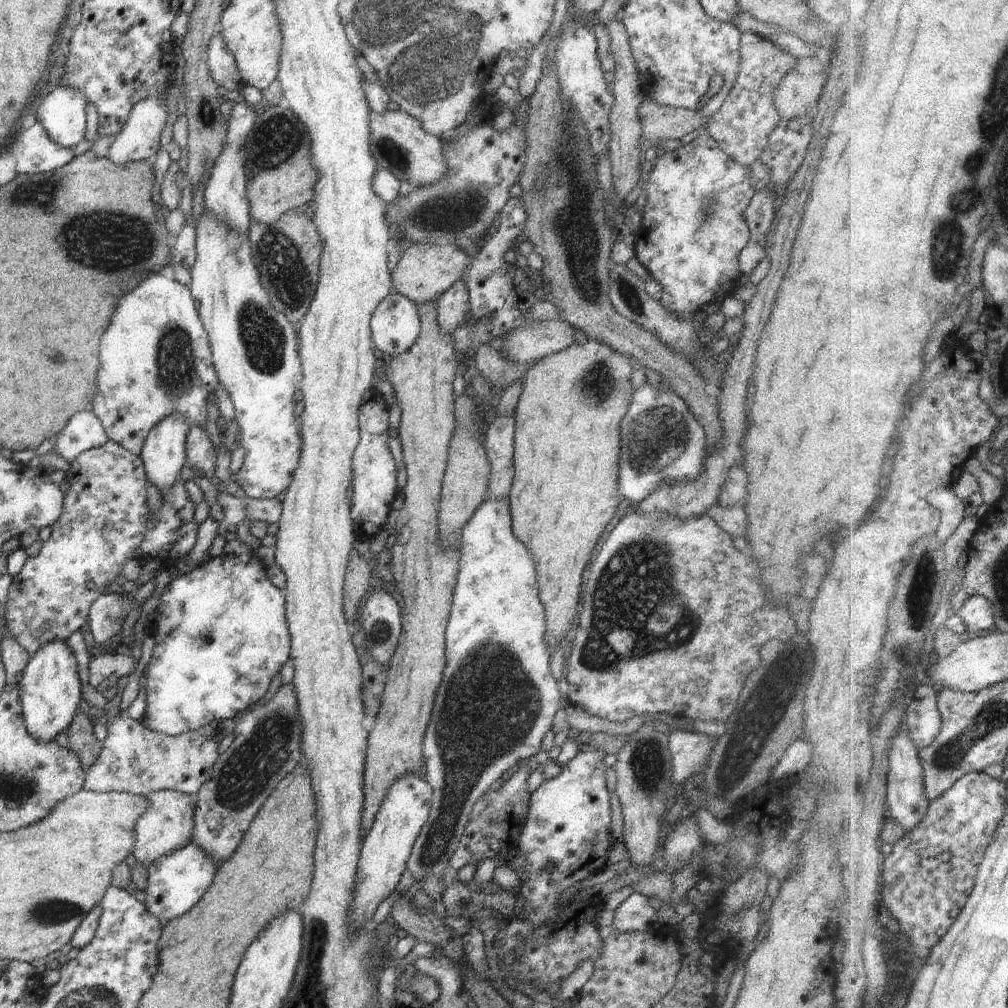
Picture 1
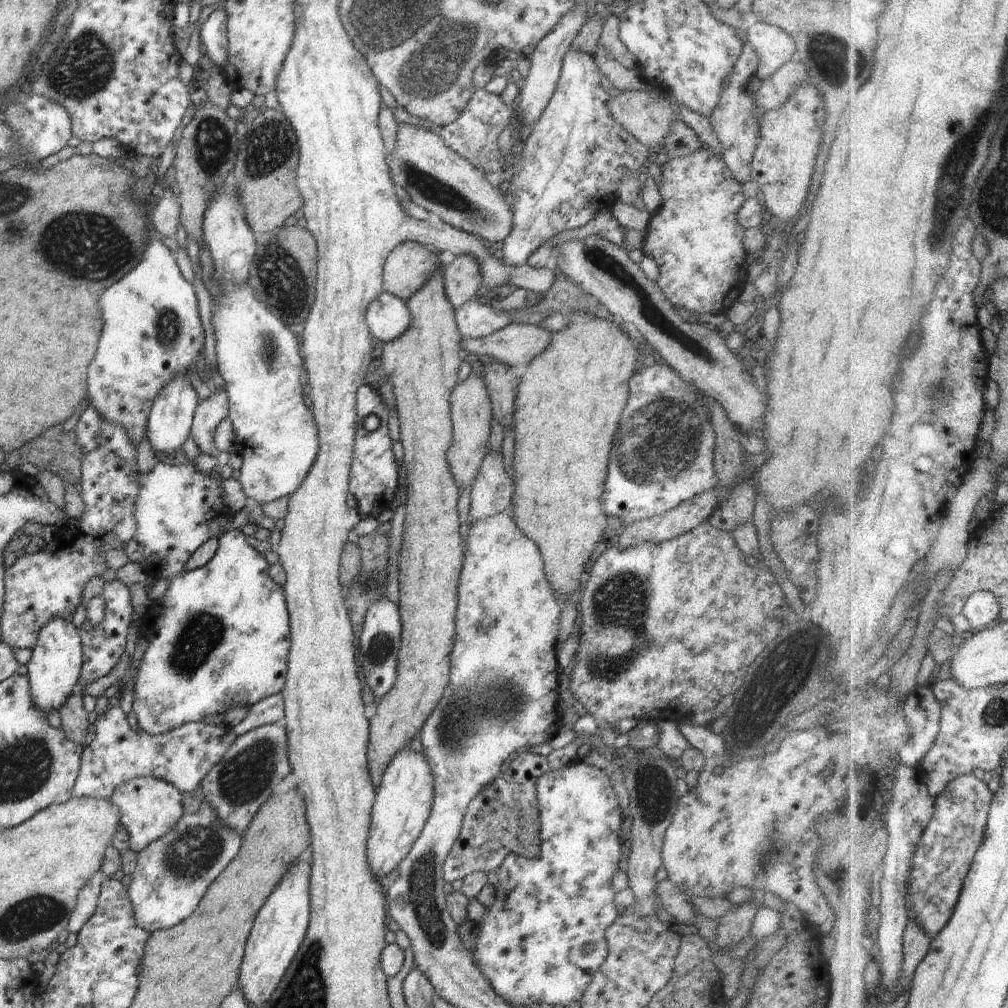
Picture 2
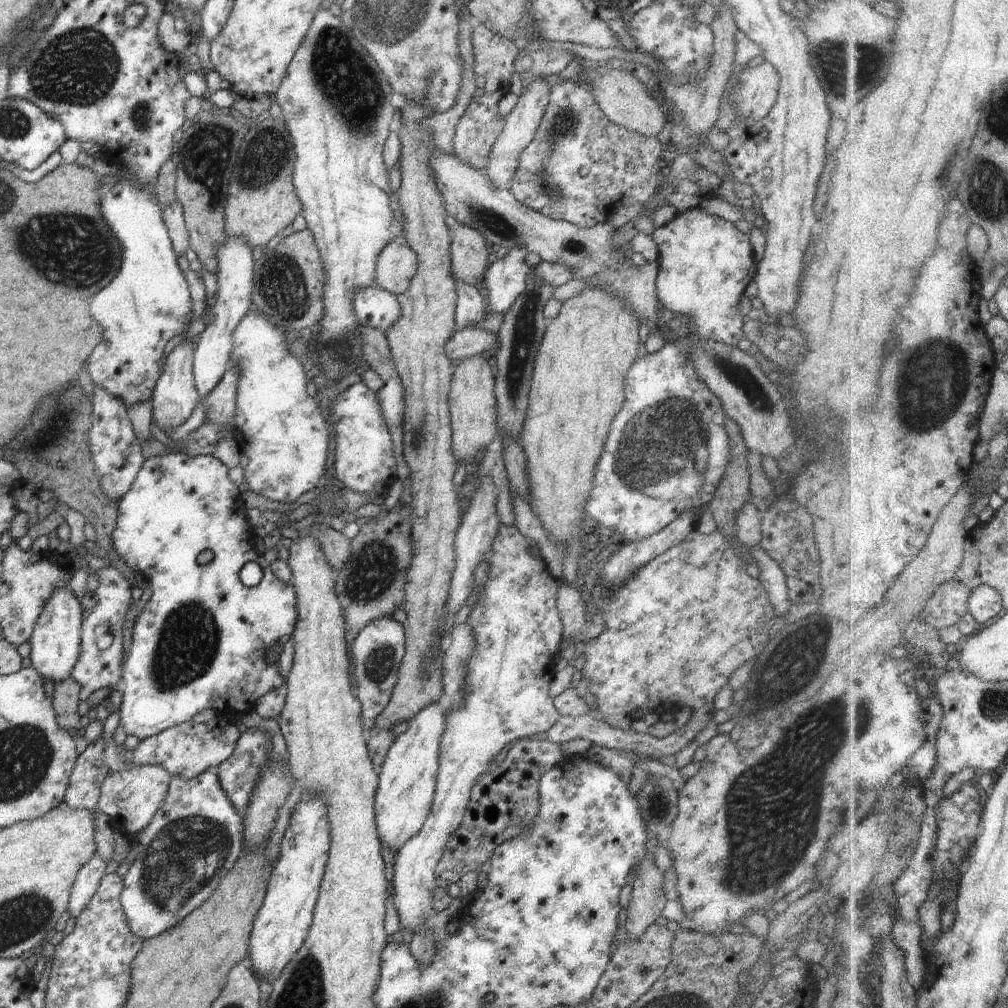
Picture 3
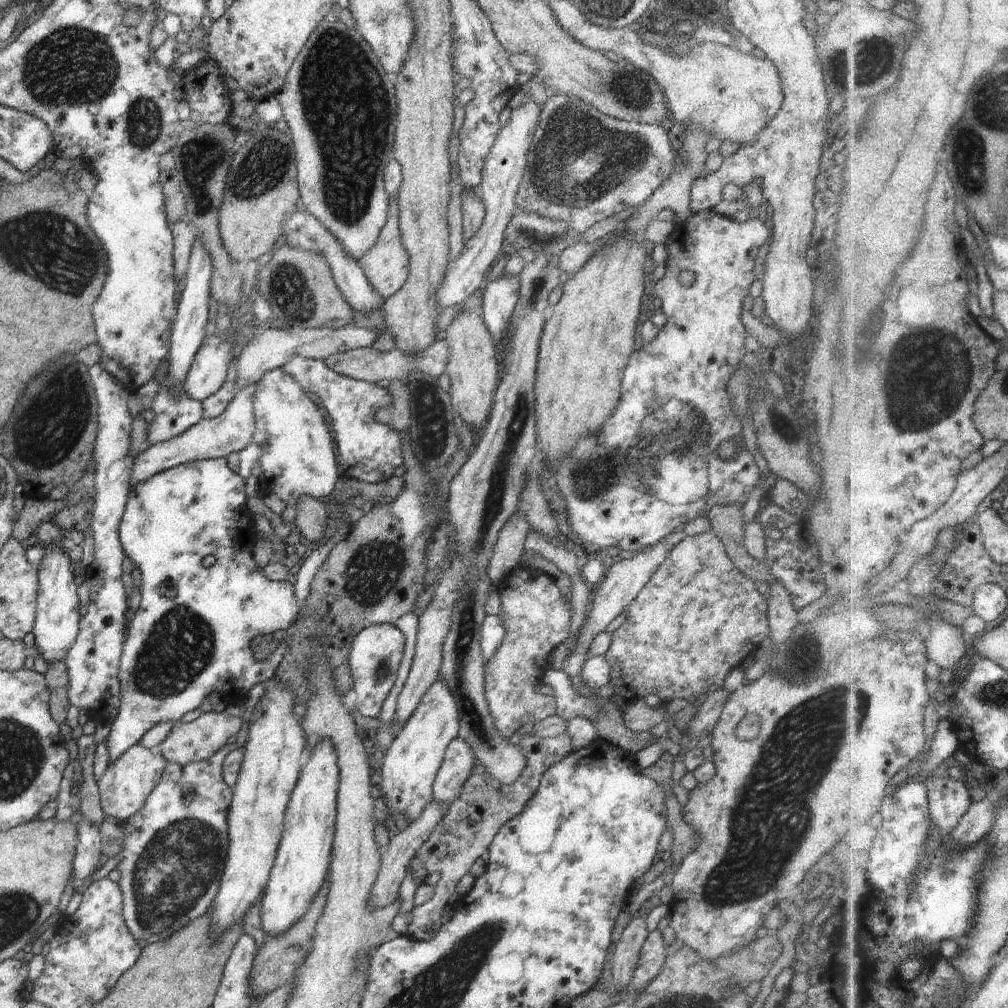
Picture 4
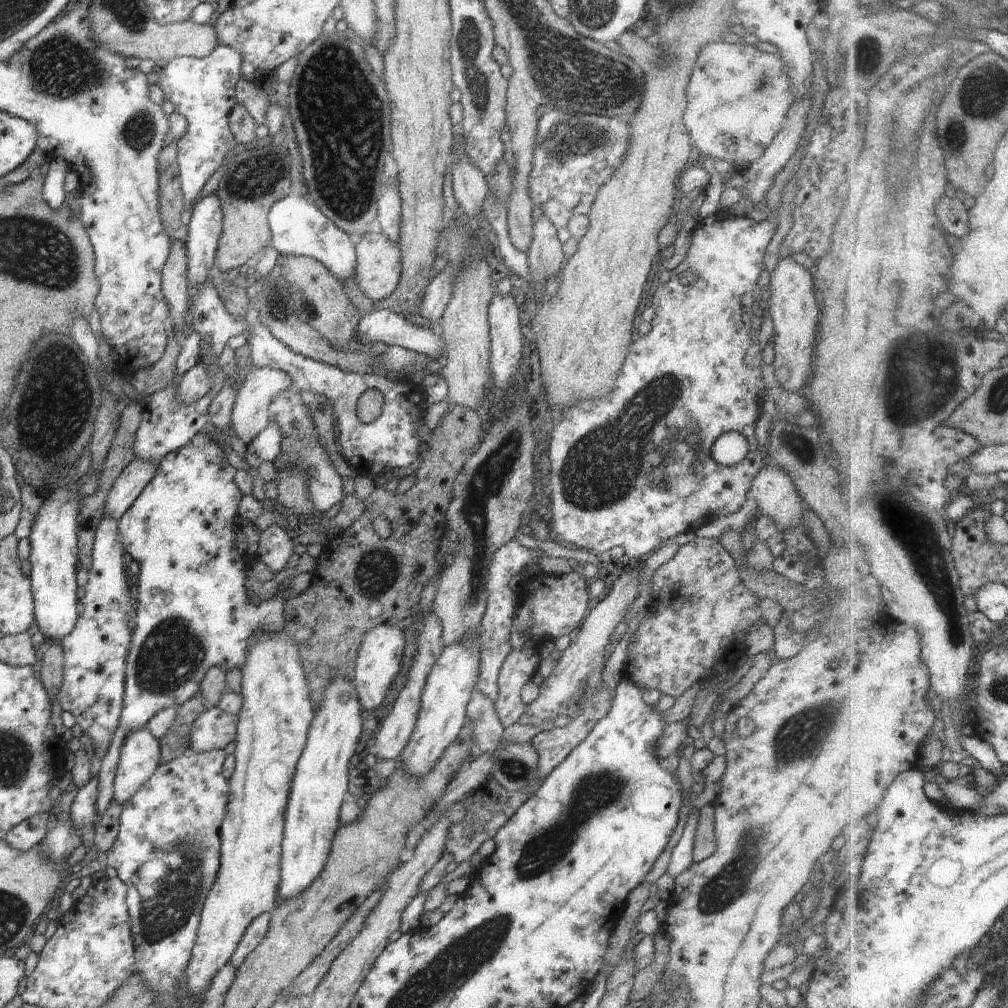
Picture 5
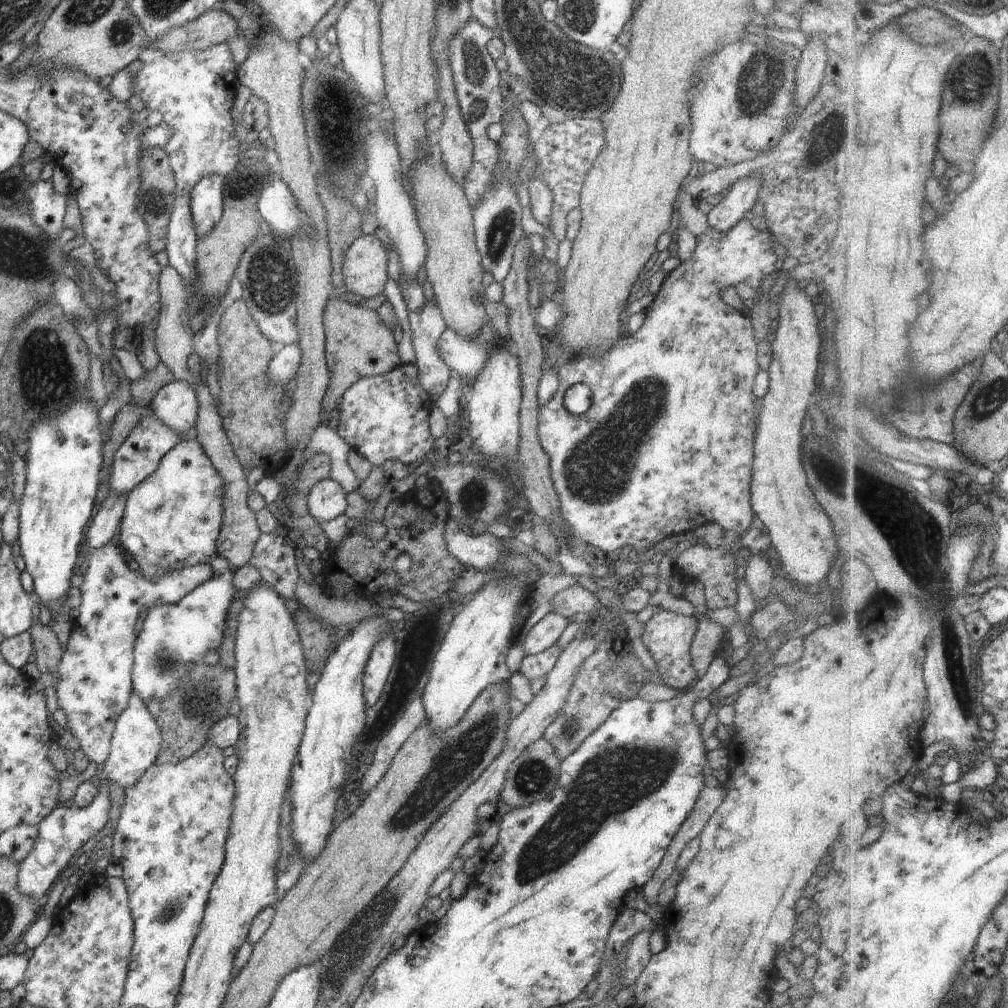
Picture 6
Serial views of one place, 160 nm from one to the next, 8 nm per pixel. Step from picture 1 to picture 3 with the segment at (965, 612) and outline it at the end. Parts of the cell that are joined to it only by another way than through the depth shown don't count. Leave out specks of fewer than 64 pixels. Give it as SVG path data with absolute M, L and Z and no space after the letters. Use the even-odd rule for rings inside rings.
M990 585L979 586L973 592L969 603L969 612L978 622L979 627L998 620L1007 611L1000 591Z

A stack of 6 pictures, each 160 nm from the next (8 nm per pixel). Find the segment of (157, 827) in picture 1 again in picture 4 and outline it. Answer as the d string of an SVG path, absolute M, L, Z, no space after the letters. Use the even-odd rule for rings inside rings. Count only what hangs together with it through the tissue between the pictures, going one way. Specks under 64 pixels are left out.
M139 743L128 748L116 762L109 764L104 776L97 779L101 810L105 817L116 818L122 824L126 818L136 814L144 806L152 788L160 782L166 764L167 761L156 750L144 748Z

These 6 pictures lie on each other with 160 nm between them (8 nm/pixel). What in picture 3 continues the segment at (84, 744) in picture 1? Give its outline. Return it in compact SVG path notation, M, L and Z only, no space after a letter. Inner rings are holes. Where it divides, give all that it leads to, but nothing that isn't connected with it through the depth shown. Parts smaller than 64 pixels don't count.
M70 676L62 683L54 684L54 696L51 703L56 716L56 723L66 733L73 734L80 728L81 717L78 714L80 704L79 693L81 687Z

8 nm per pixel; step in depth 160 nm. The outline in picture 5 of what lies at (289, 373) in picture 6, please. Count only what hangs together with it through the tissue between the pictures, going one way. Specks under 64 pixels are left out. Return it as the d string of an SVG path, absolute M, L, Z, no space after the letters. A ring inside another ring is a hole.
M256 367L246 375L246 380L236 395L230 420L230 428L233 434L238 436L244 444L250 445L256 436L266 429L270 421L270 404L272 398L284 390L296 390L296 382L288 372L282 372L278 368Z

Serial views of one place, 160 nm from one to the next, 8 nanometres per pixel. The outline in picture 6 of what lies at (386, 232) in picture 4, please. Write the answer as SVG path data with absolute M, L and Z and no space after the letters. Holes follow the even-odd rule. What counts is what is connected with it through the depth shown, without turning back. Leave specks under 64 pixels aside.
M361 235L350 244L342 264L348 293L363 298L378 296L388 282L387 252L375 235Z

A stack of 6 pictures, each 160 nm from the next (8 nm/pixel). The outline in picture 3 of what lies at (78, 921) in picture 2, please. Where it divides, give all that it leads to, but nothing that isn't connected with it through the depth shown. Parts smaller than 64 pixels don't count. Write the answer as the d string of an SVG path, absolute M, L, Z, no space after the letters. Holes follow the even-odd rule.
M97 852L77 875L74 885L71 887L68 912L71 918L78 919L80 914L88 906L94 894L100 887L102 878L106 875L107 864L104 863Z

